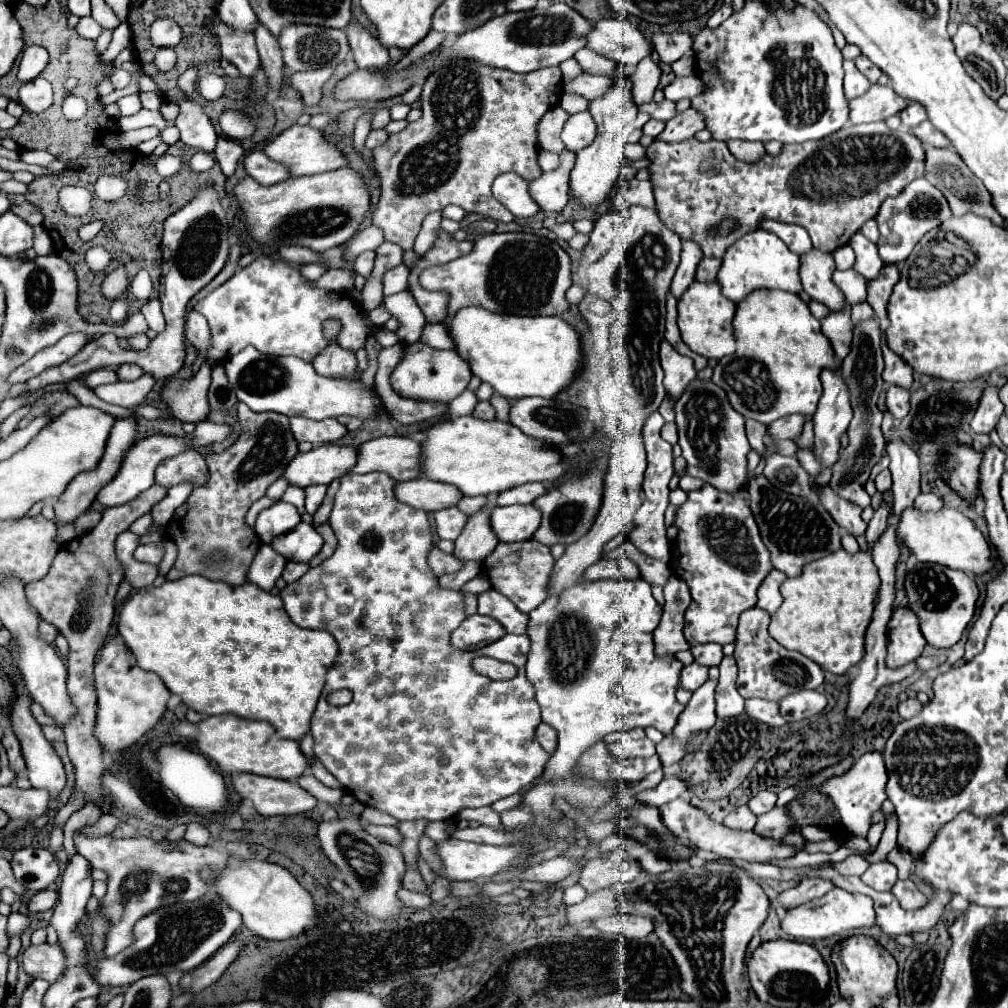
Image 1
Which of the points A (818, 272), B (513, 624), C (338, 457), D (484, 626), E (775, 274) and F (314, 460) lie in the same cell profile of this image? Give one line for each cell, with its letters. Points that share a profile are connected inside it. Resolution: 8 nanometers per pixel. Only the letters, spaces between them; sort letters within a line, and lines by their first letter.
A
B
C F
D
E

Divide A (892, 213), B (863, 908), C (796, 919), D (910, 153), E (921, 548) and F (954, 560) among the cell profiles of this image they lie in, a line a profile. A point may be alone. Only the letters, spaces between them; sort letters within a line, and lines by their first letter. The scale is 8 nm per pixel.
A
B C
D
E F

